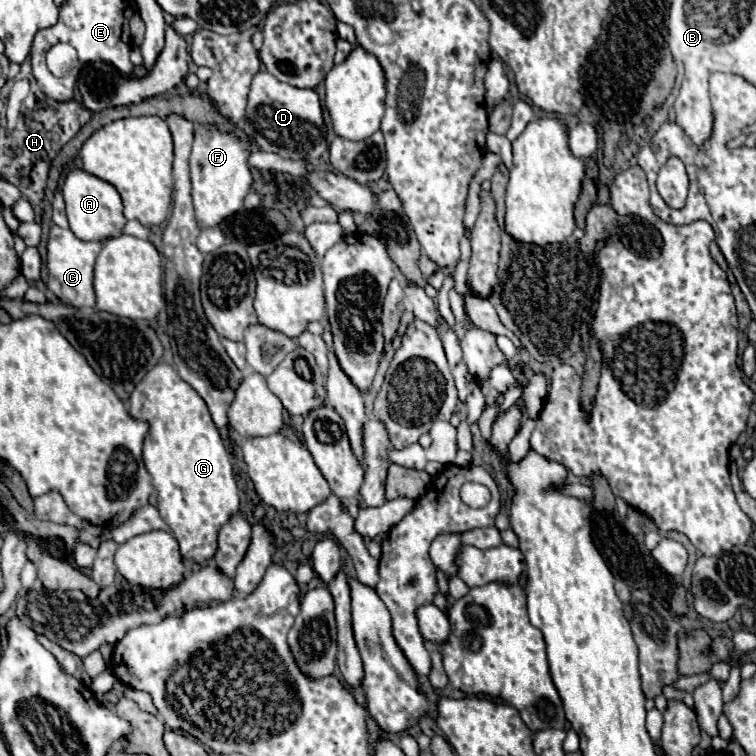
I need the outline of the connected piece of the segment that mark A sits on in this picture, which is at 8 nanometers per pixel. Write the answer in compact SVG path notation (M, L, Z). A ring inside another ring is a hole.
M73 168L65 176L61 192L65 198L65 206L67 206L69 228L77 238L81 238L81 240L107 240L107 238L115 238L121 234L121 228L127 220L123 216L121 196L115 186L111 186L109 182L105 182L85 170Z

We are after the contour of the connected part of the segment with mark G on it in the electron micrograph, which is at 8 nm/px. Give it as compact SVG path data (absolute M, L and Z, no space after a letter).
M157 364L135 386L129 414L149 424L143 462L157 490L157 510L181 546L181 556L199 566L217 552L217 534L241 510L237 480L217 426L203 398L169 364Z

